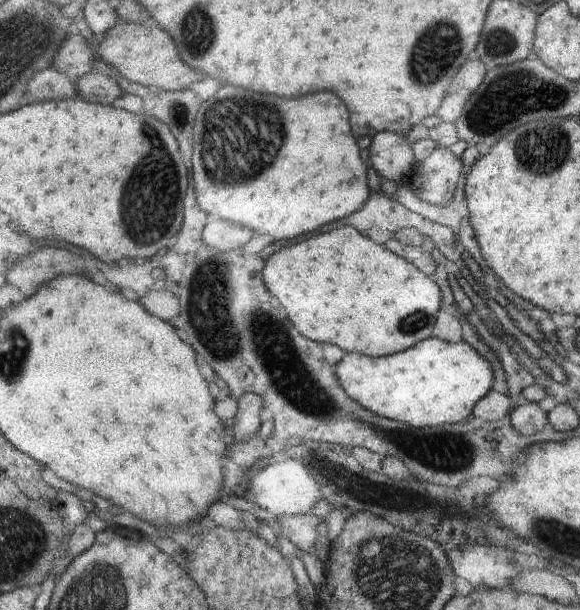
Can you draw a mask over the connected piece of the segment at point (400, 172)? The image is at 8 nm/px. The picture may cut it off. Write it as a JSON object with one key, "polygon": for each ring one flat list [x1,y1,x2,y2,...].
{"polygon":[[393,131,380,132,370,148,370,161,380,179,386,178,401,183,416,163,412,143,406,136]]}

